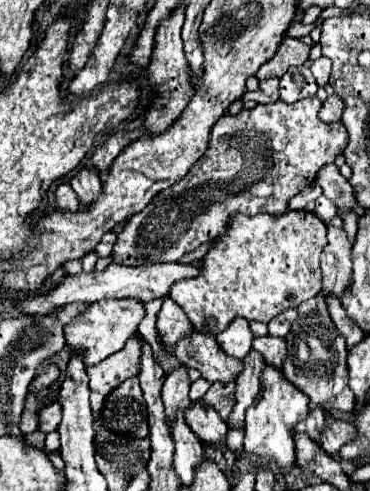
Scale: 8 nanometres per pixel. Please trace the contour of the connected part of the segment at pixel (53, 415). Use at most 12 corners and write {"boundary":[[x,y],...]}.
{"boundary":[[57,402],[39,412],[39,430],[57,430],[61,410]]}

